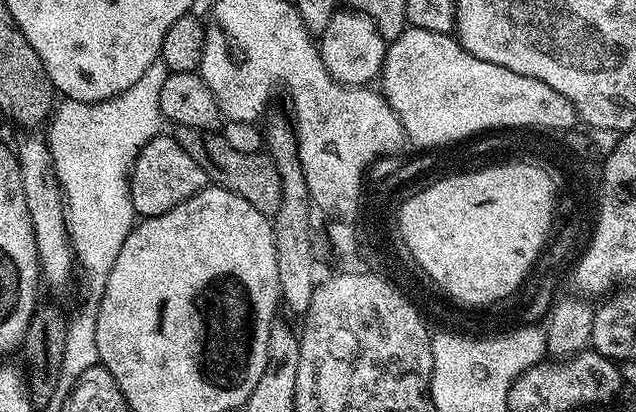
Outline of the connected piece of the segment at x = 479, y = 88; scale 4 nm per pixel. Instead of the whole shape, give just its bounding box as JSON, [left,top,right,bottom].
[378,26,578,148]

